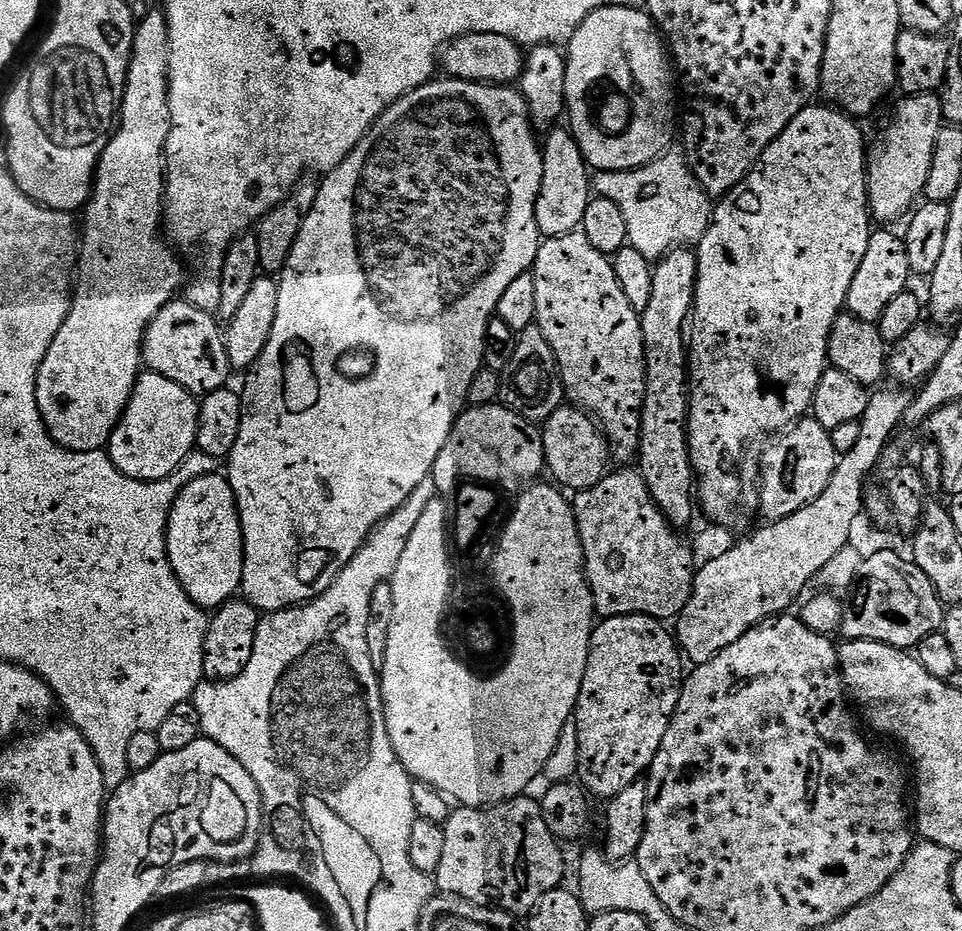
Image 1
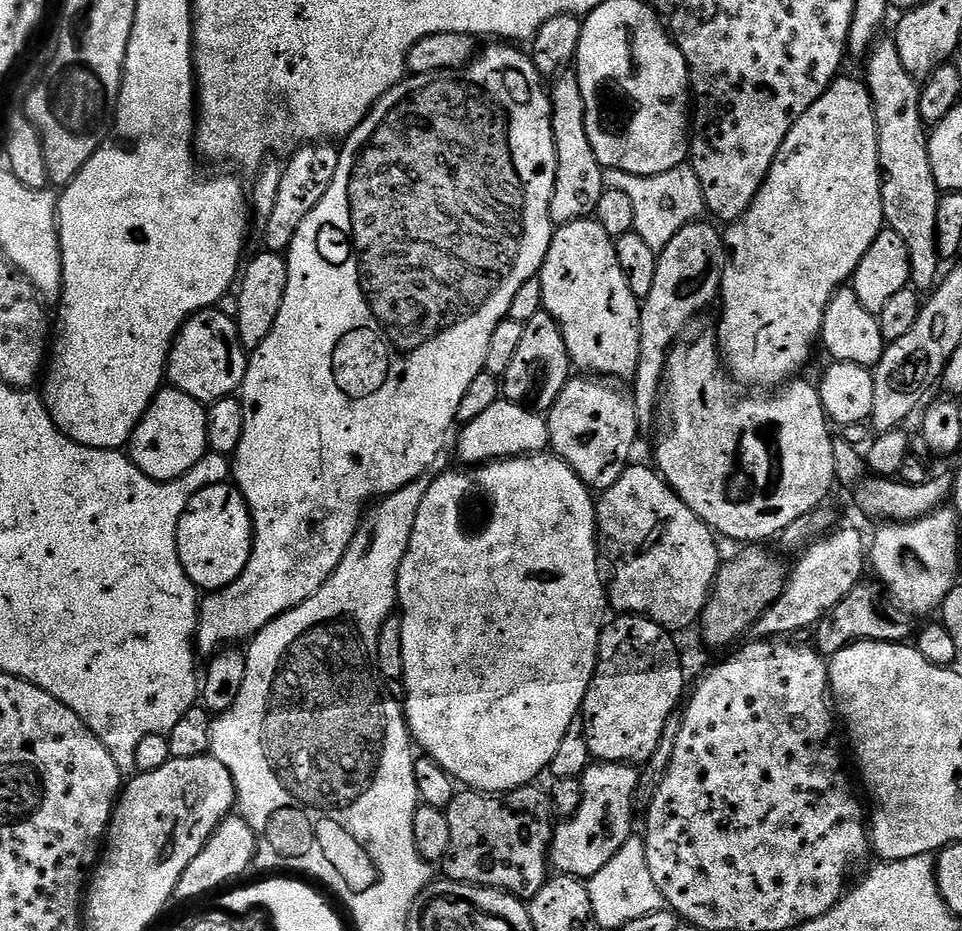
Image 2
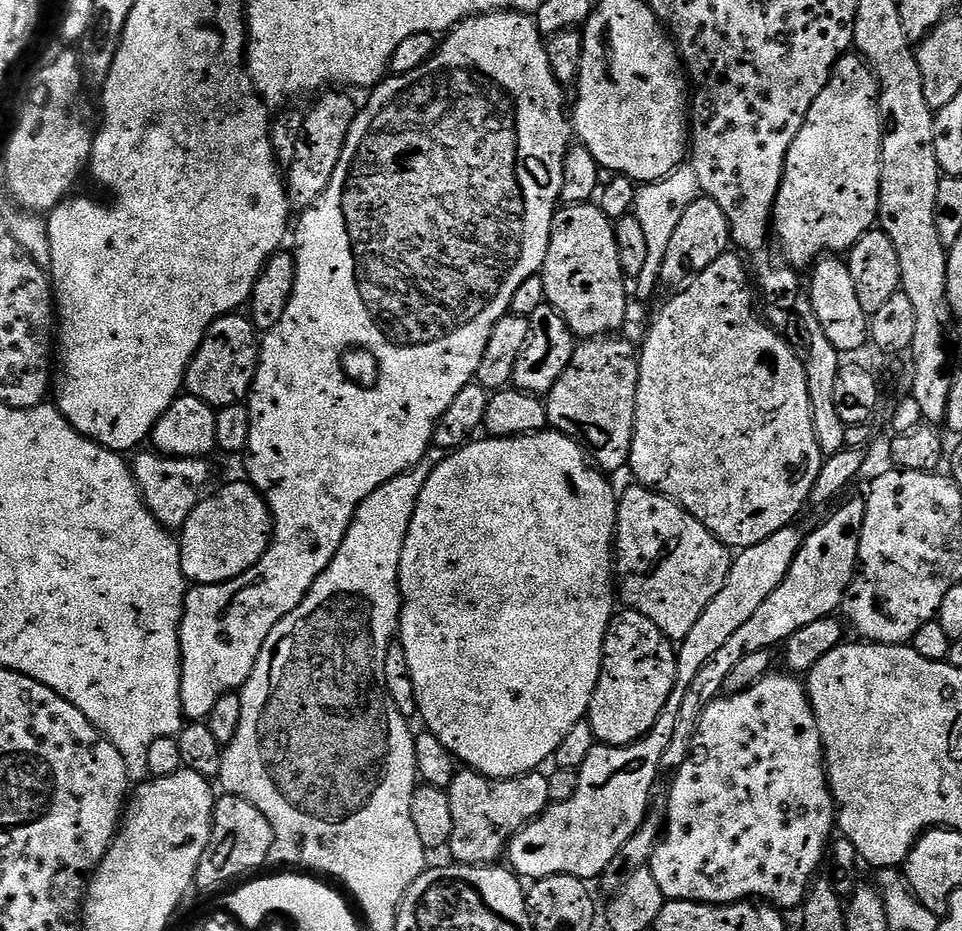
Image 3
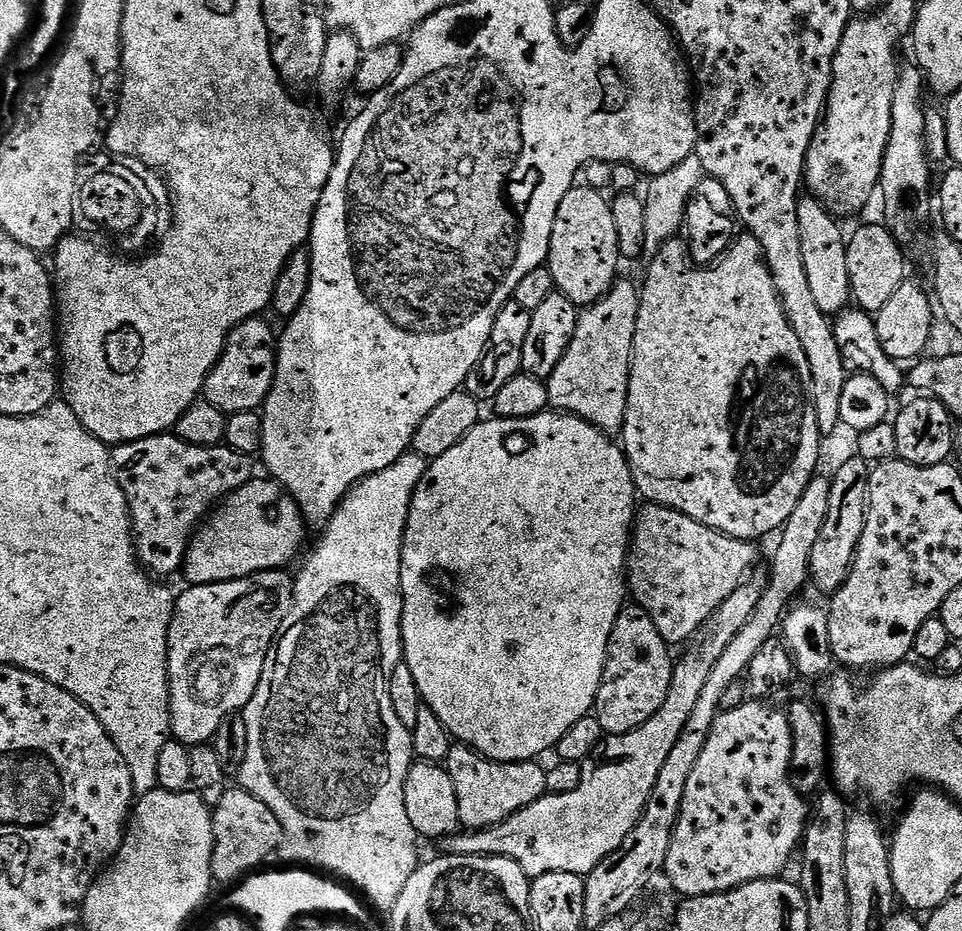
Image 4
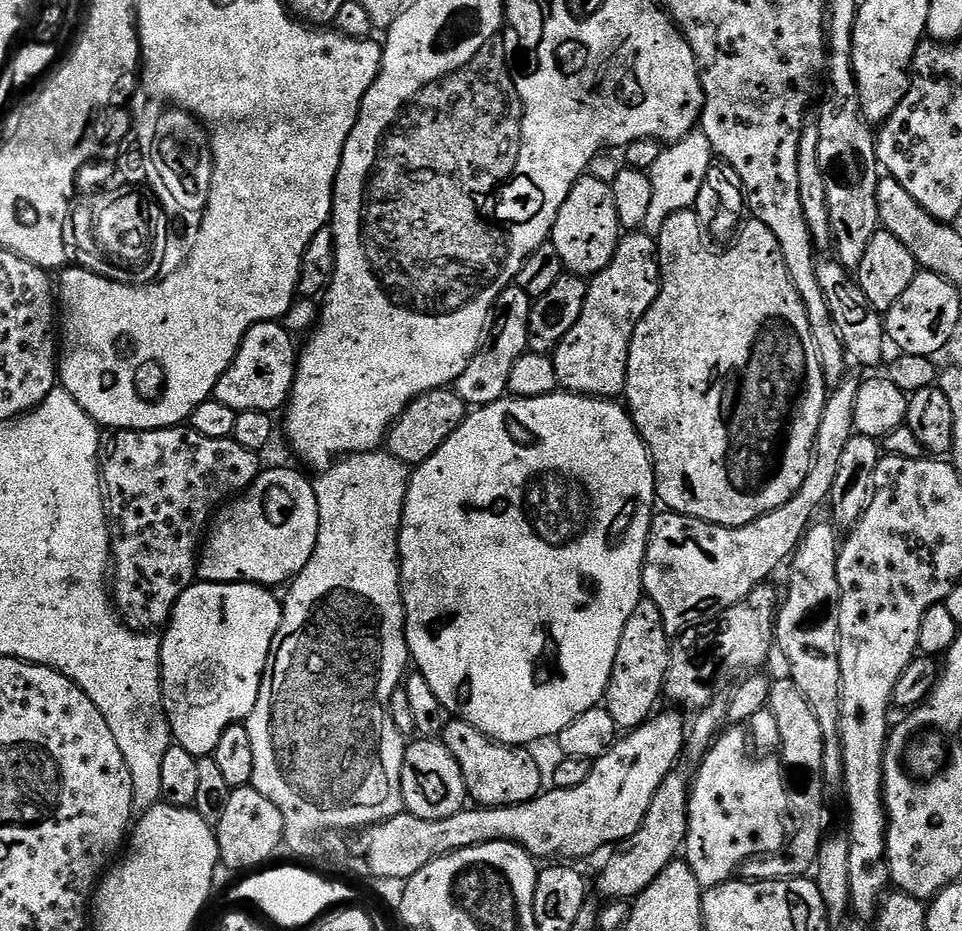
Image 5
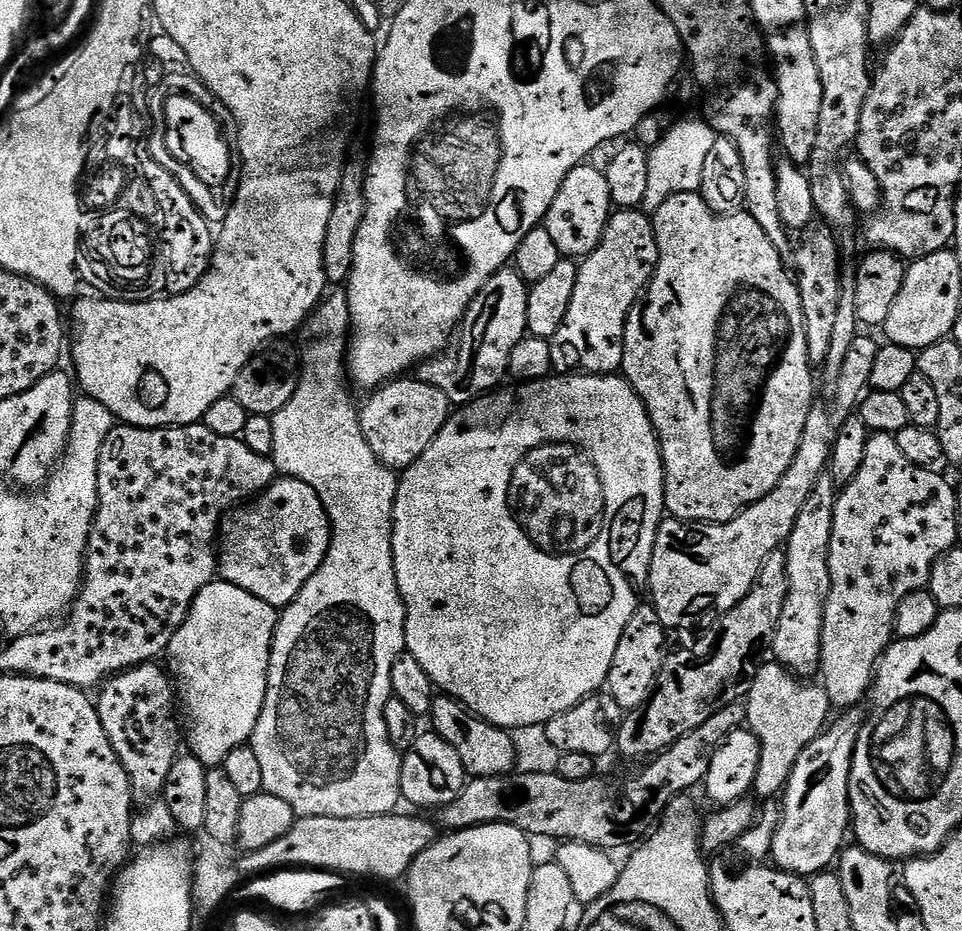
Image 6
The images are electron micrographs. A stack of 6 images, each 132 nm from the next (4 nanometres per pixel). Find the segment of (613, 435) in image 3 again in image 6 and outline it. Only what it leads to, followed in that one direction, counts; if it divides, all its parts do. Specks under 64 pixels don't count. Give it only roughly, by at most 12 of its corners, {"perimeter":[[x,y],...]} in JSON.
{"perimeter":[[640,210],[613,211],[579,261],[557,373],[623,369],[624,327],[656,273]]}

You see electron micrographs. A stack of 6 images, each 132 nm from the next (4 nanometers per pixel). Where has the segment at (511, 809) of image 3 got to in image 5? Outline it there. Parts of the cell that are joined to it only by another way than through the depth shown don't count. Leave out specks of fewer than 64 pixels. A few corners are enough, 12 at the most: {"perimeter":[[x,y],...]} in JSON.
{"perimeter":[[449,719],[442,743],[479,807],[539,796],[540,764]]}

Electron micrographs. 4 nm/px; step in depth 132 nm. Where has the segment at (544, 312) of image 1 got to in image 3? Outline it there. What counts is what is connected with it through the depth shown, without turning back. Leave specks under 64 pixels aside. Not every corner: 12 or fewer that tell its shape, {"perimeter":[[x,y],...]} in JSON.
{"perimeter":[[595,203],[552,217],[546,301],[573,334],[619,333],[626,277]]}

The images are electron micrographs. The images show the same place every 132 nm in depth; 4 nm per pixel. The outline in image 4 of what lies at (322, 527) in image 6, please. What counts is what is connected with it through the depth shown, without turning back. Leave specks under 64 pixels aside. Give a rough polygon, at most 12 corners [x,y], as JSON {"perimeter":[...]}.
{"perimeter":[[253,478],[197,527],[189,585],[283,569],[306,525]]}

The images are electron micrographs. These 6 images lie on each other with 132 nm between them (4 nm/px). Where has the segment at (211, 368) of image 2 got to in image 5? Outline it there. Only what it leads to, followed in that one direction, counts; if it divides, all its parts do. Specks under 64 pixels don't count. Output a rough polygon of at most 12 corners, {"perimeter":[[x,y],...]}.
{"perimeter":[[252,324],[214,399],[276,414],[292,395],[298,344]]}

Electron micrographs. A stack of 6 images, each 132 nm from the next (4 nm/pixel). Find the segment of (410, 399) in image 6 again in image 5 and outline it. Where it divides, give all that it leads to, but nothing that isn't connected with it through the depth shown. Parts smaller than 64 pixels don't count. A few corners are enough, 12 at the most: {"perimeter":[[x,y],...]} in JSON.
{"perimeter":[[451,387],[411,400],[386,450],[426,462],[462,426],[469,405]]}

